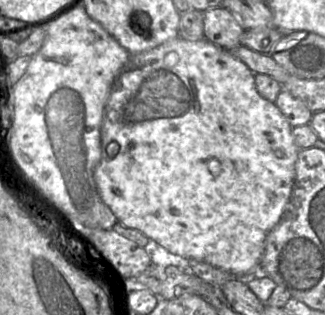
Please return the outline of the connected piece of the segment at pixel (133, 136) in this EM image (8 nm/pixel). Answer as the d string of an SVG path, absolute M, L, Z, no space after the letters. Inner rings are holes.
M178 36L177 38L169 40L156 48L131 55L129 57L127 65L117 77L103 112L103 120L101 125L102 153L99 164L95 169L95 182L103 202L111 209L111 211L117 218L117 221L121 222L123 225L141 231L149 239L153 239L173 254L187 259L195 259L209 263L212 266L218 267L222 270L234 274L236 278L251 277L254 274L259 274L259 264L263 255L267 234L279 222L282 213L289 201L293 188L295 180L295 164L298 158L299 151L302 149L300 149L295 143L292 134L292 128L293 127L285 118L277 105L274 102L265 99L259 94L255 86L255 74L248 68L245 63L234 57L228 50L215 45L206 38L202 38L200 40L185 40Z

